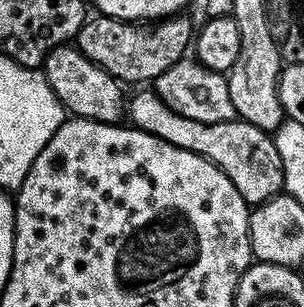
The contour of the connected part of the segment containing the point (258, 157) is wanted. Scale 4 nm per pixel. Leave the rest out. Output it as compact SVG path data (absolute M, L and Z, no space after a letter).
M155 90L137 91L140 92L133 99L131 96L126 103L126 115L131 126L140 131L149 131L154 137L170 145L178 145L178 149L186 149L190 153L206 157L215 167L222 169L222 173L226 173L230 181L234 181L234 189L242 193L242 197L249 205L265 203L270 197L284 191L282 157L278 157L275 138L269 132L258 129L253 123L247 123L245 119L239 117L229 123L190 121L169 109L156 96Z

